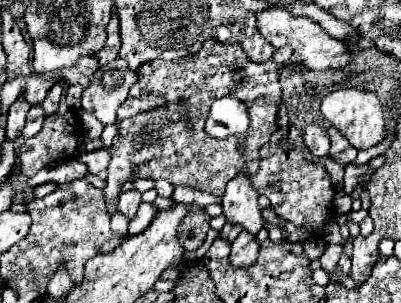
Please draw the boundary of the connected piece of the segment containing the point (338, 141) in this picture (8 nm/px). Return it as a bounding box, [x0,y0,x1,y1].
[325,124,349,156]

